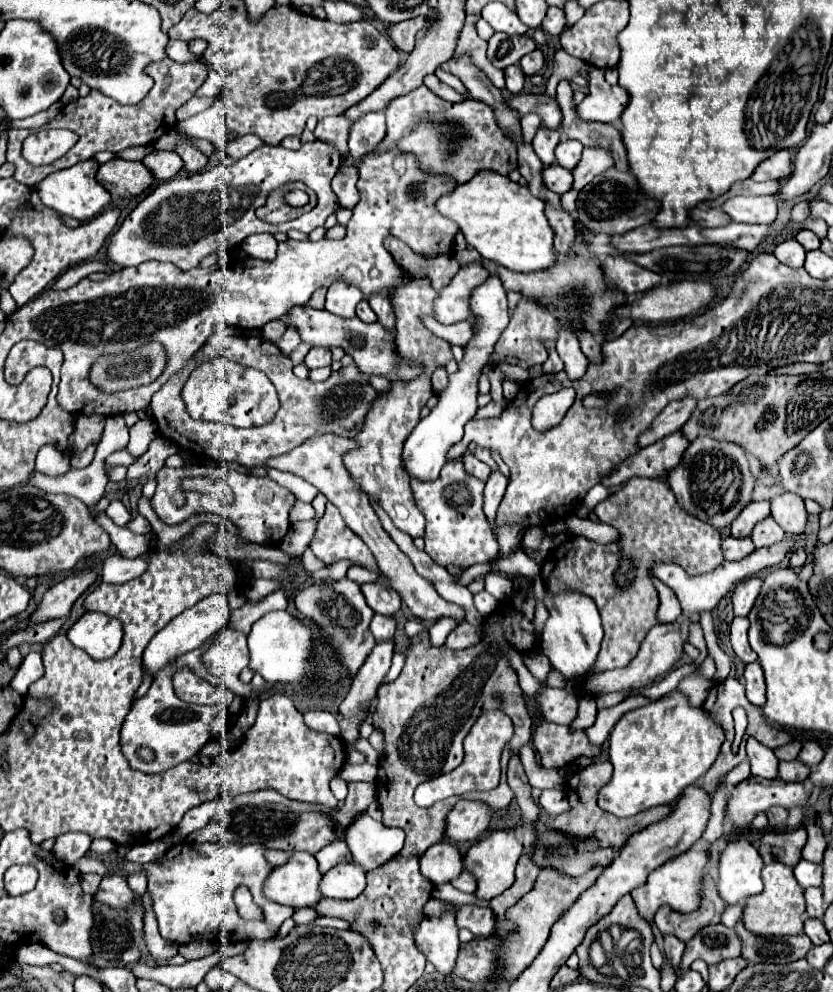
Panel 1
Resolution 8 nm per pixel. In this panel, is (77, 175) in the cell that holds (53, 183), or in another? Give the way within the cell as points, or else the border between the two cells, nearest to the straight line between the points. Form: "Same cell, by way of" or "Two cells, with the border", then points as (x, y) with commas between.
Same cell, by way of (62, 183)

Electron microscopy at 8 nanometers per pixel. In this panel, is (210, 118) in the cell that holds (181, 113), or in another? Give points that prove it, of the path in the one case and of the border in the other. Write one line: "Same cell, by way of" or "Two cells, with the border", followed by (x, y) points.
Two cells, with the border (177, 121), (187, 120), (199, 114), (202, 110), (206, 110), (206, 108), (209, 108), (214, 103), (214, 99)

